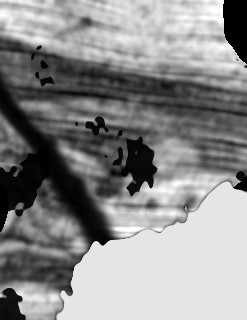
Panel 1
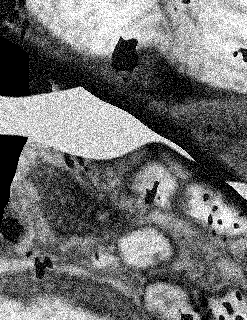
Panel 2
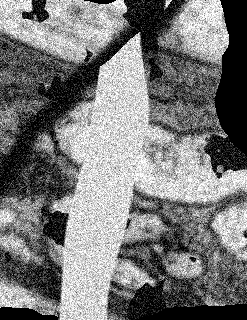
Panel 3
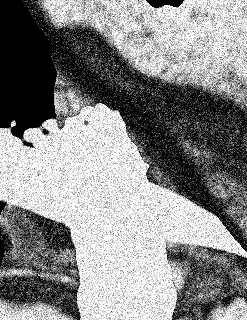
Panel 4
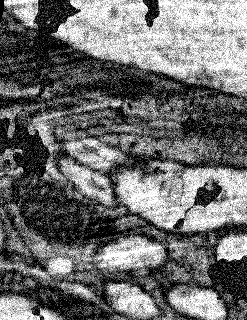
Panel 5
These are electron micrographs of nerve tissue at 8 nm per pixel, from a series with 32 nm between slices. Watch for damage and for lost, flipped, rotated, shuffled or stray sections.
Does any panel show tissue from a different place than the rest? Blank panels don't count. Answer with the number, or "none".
none

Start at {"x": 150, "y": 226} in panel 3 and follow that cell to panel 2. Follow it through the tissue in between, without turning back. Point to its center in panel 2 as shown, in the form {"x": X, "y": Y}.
{"x": 144, "y": 248}

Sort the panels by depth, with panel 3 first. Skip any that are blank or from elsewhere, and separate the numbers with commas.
3, 5, 1, 4, 2

